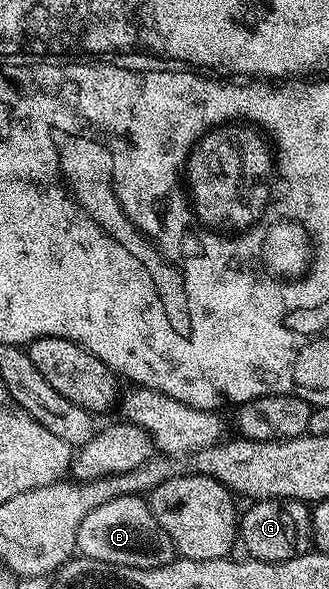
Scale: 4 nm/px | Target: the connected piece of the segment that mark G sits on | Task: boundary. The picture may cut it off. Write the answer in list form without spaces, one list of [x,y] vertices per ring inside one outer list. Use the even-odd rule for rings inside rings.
[[[257,500],[251,505],[253,508],[243,509],[238,520],[238,540],[249,557],[261,560],[267,564],[286,562],[290,558],[298,558],[306,554],[313,547],[312,513],[309,505],[303,500]]]

